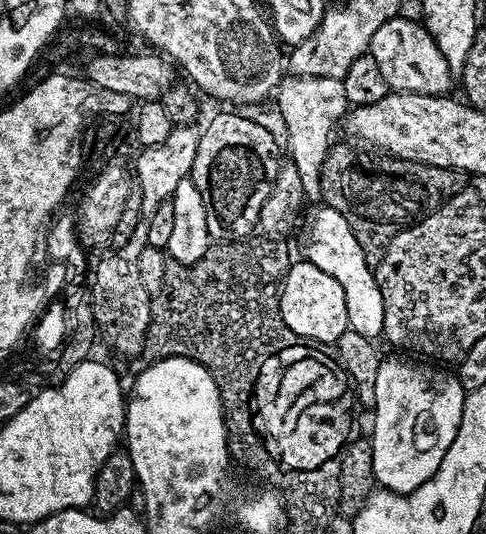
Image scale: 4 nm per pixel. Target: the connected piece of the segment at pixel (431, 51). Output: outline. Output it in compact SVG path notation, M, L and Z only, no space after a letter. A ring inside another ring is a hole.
M403 17L392 18L371 36L367 53L373 57L375 64L383 71L390 91L406 94L440 94L448 95L455 86L454 71L449 69L443 52L421 22L412 22Z

